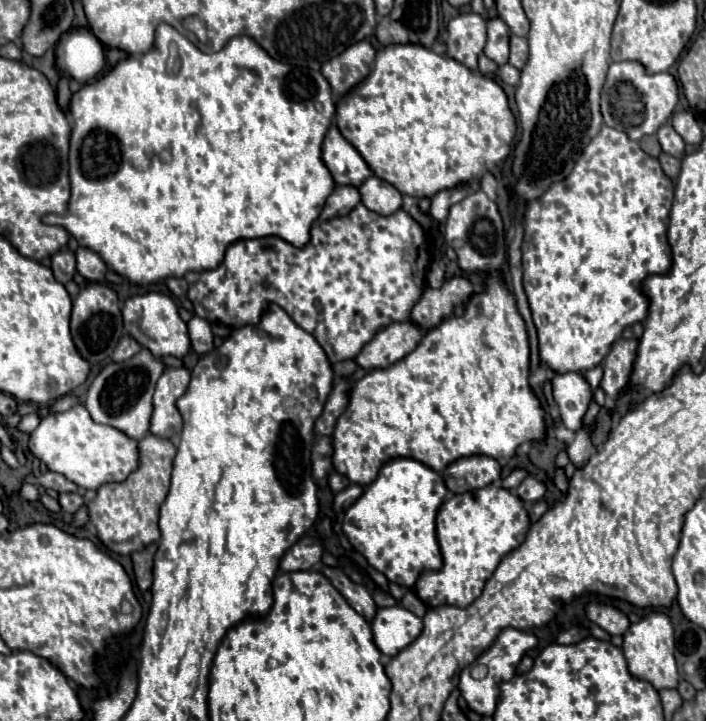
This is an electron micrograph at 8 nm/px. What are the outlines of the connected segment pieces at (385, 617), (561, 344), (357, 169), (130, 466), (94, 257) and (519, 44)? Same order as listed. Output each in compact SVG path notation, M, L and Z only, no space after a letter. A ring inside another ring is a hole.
M402 606L378 608L372 620L374 642L382 654L396 656L408 644L412 644L422 632L422 620Z
M602 126L600 132L590 140L590 144L584 148L582 156L578 158L574 170L562 180L554 182L540 198L534 198L526 206L524 214L524 242L522 242L522 266L524 266L524 292L528 296L528 304L532 310L532 320L538 330L538 346L540 346L540 358L558 374L566 372L586 372L594 366L598 366L606 354L610 352L612 342L622 334L624 328L642 322L648 316L650 310L650 300L642 290L642 284L648 276L652 274L666 274L672 266L672 256L670 256L670 244L666 242L666 230L668 230L668 216L670 216L670 206L674 200L674 184L672 180L664 174L660 162L652 156L648 156L642 148L640 142L630 140L624 130L616 130L610 126Z
M332 124L326 132L322 144L322 160L328 166L336 184L362 186L362 182L372 176L372 170L366 160L346 138L342 138L336 124Z
M82 404L54 416L44 416L40 426L30 434L30 450L48 470L64 474L70 482L86 490L98 490L108 482L124 482L138 468L140 460L138 440L112 426L96 424Z
M78 248L76 250L76 262L78 262L76 268L84 278L88 278L92 282L102 282L104 280L106 264L96 252L92 252L88 248Z
M512 36L510 38L510 64L514 68L522 70L526 60L528 60L528 38Z

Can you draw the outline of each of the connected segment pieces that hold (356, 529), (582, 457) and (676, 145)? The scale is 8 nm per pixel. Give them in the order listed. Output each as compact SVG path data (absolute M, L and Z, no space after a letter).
M412 458L390 460L378 478L364 488L362 498L350 506L342 530L348 540L364 554L370 566L390 582L414 588L422 570L440 570L442 554L436 536L436 514L446 498L444 478Z
M584 426L582 430L576 432L576 438L574 442L568 446L568 456L570 460L574 462L574 466L584 466L586 460L596 452L596 448L592 446L592 428L590 426Z
M664 124L658 130L658 140L660 140L660 146L662 146L664 152L668 152L668 154L672 154L676 158L682 158L684 150L686 150L686 144L670 124Z

